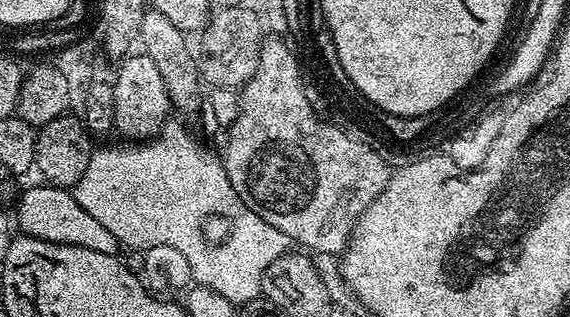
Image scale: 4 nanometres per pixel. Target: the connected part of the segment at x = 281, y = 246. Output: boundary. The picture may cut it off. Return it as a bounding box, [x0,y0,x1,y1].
[73,120,293,262]

